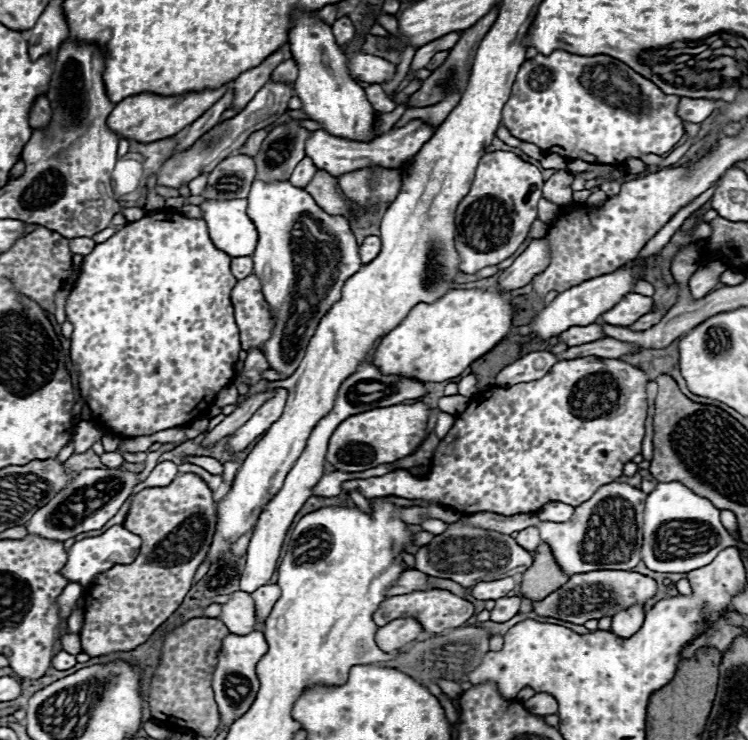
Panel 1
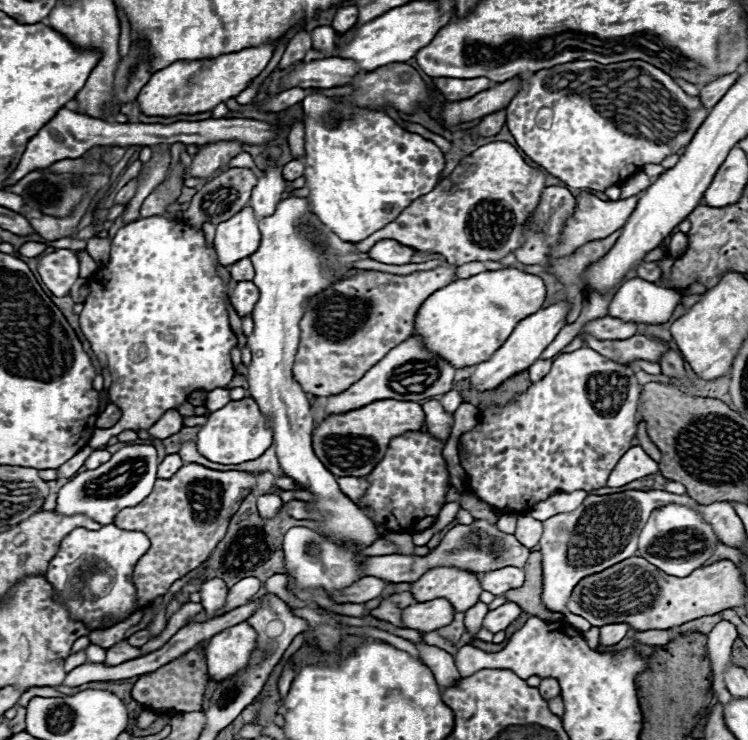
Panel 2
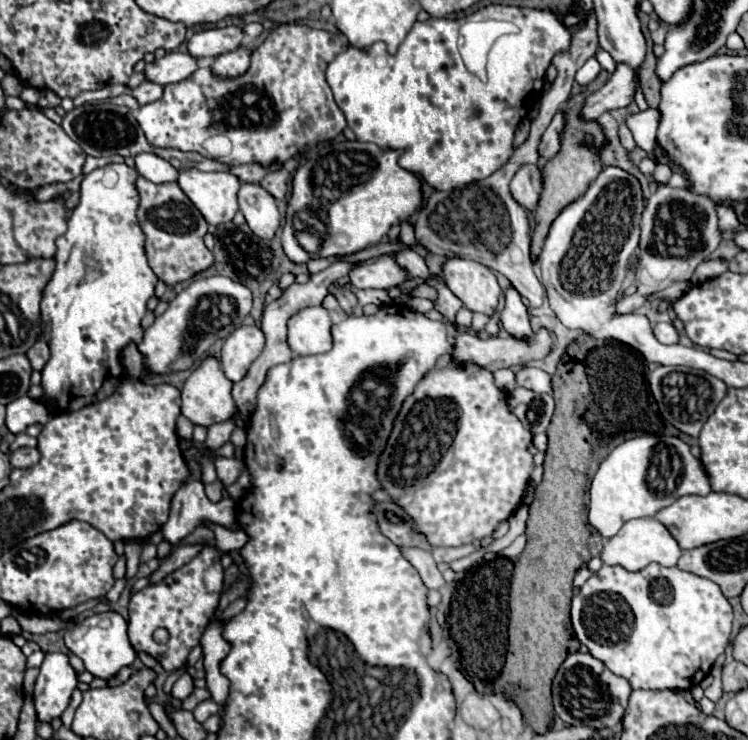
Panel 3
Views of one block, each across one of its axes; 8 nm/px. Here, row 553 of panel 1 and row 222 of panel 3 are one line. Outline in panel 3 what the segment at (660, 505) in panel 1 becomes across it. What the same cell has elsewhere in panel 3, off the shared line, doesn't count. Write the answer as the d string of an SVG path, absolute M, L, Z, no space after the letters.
M660 184L646 200L642 212L642 236L638 248L636 292L616 302L616 312L636 312L652 294L666 290L674 282L688 282L700 262L704 262L722 242L718 226L716 202L706 194L696 194L686 188Z

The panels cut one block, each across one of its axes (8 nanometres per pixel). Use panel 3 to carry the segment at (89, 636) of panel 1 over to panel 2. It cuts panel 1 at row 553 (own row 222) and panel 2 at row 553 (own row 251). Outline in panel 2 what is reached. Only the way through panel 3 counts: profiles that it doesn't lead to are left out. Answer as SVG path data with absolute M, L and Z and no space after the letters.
M184 464L172 478L158 478L154 490L138 506L120 510L114 524L124 530L138 530L150 538L150 550L144 554L132 572L136 588L136 610L150 606L158 596L190 570L198 568L224 538L228 522L238 510L248 490L254 490L258 474L238 470L210 470L200 464Z

